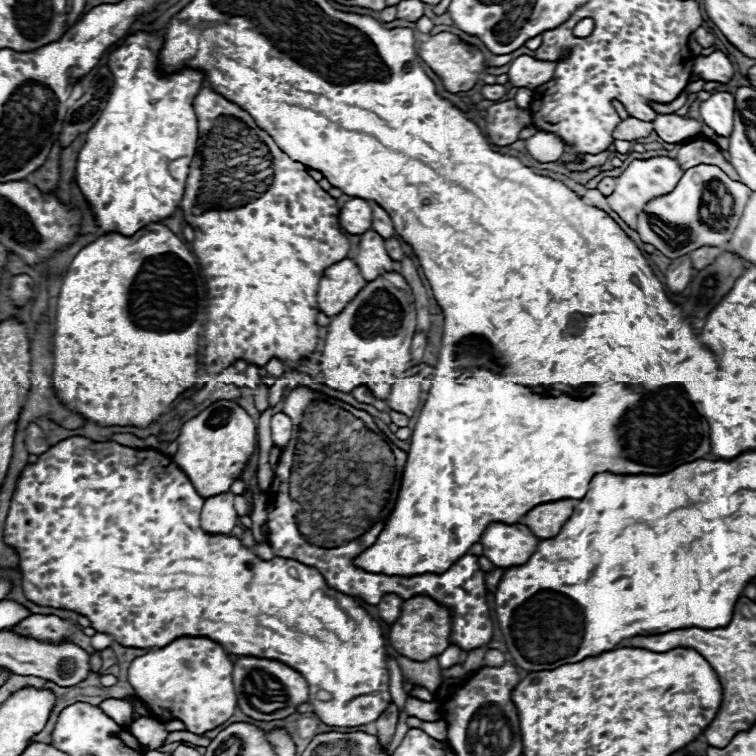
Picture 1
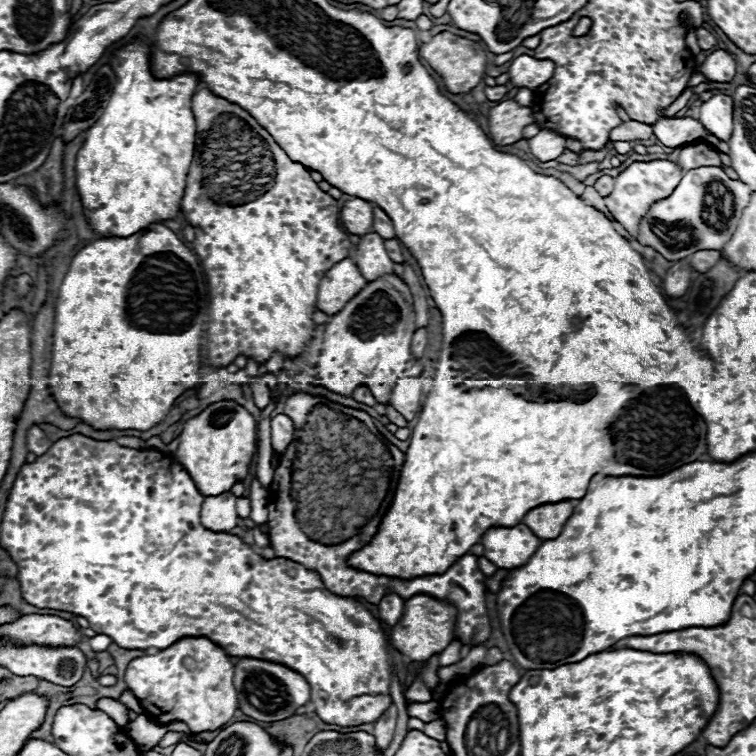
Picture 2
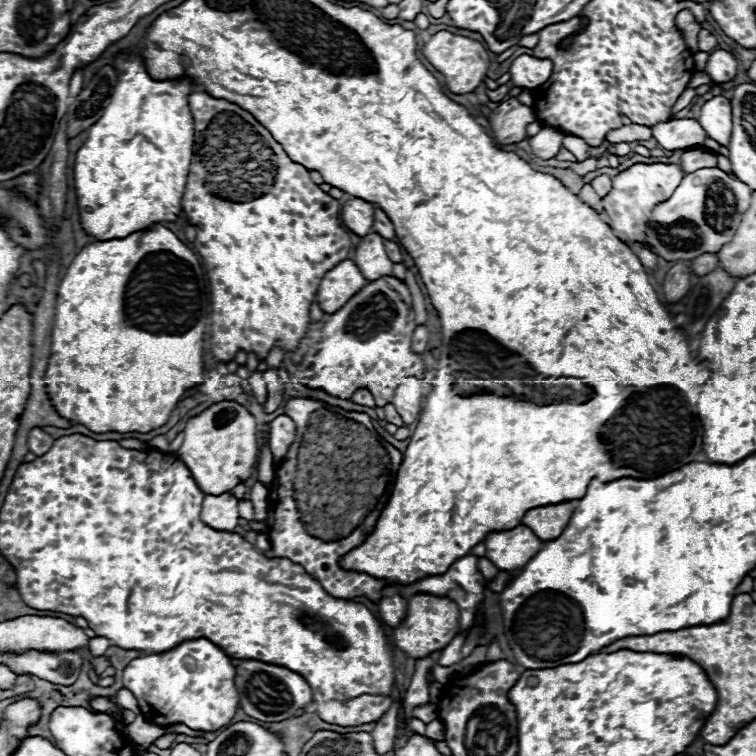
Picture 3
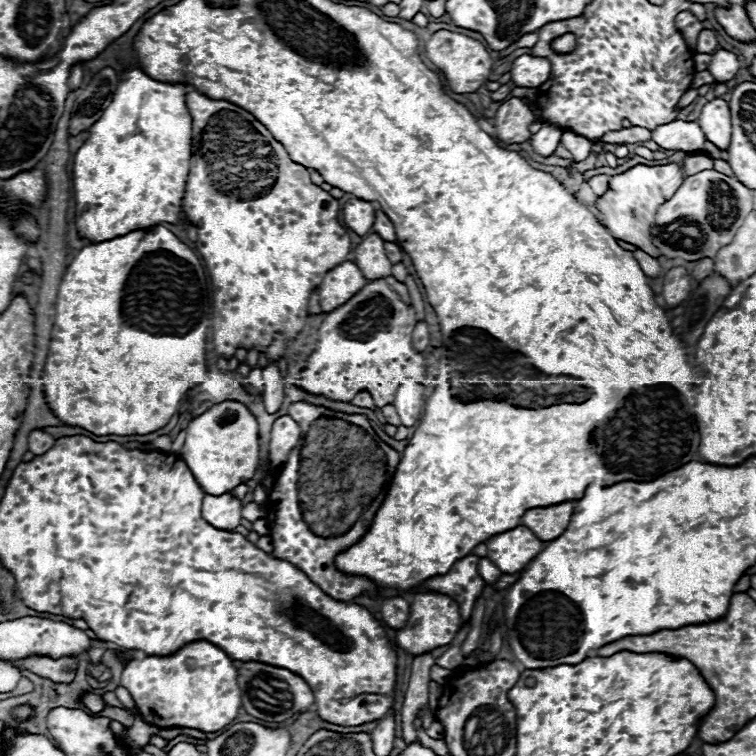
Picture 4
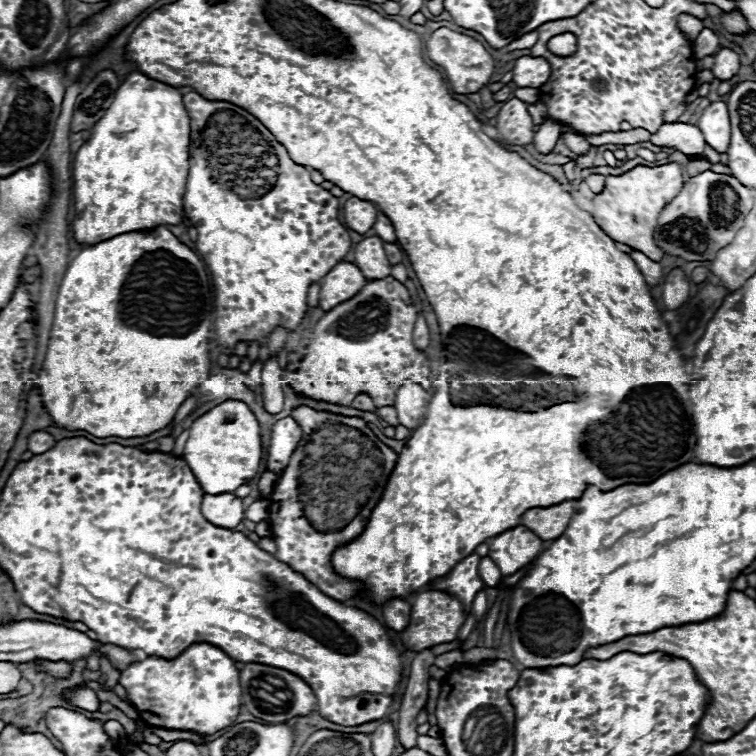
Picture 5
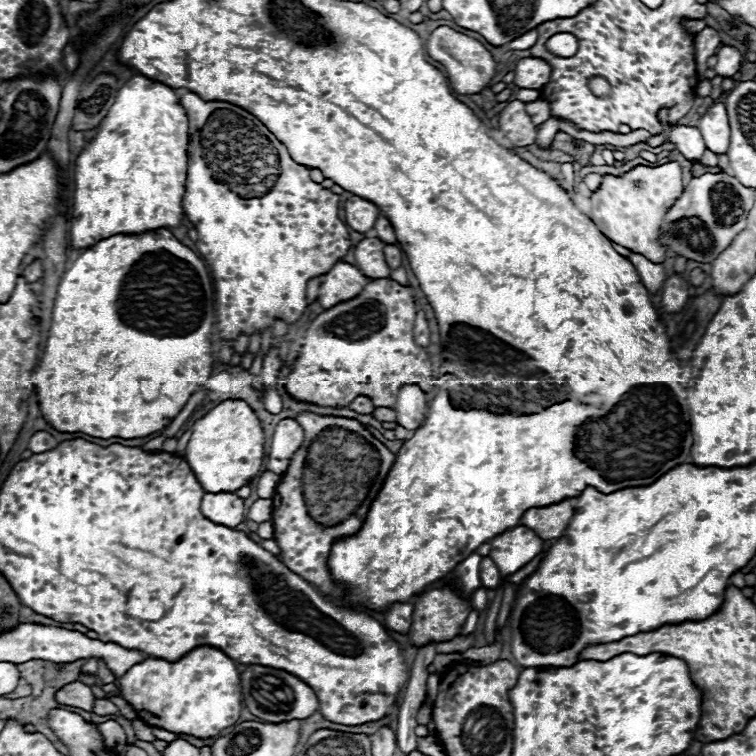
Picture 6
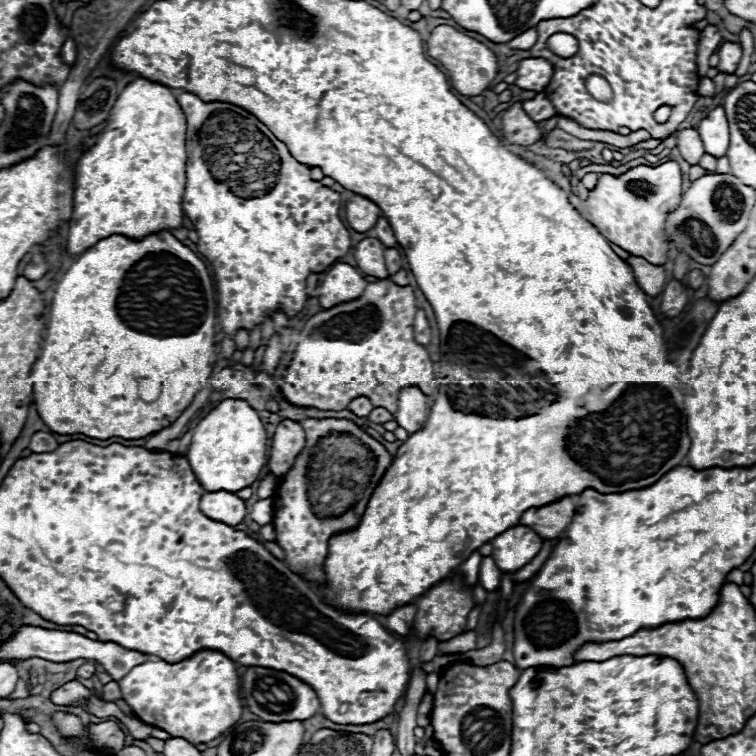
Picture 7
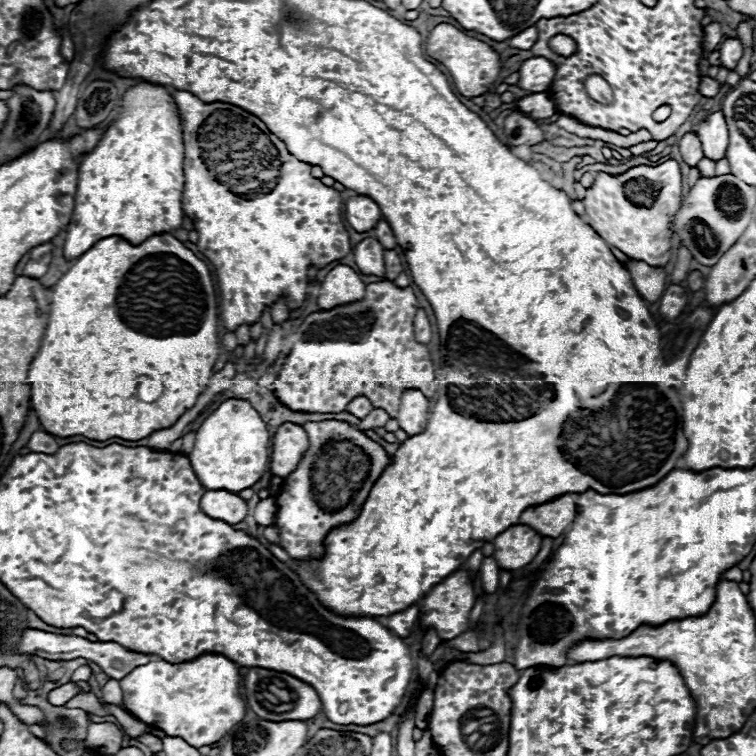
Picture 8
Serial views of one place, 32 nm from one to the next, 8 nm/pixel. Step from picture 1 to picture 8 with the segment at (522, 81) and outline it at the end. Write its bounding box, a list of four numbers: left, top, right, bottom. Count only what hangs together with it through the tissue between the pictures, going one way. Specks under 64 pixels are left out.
[518,56,552,92]

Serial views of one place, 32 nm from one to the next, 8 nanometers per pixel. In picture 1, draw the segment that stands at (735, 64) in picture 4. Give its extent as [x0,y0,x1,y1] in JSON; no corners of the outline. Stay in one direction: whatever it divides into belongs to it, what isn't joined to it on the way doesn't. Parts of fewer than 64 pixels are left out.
[692,52,734,82]

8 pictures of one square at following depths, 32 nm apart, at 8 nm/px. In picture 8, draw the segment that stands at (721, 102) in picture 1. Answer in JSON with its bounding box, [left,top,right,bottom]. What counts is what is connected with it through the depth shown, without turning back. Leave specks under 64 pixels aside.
[698,110,728,160]

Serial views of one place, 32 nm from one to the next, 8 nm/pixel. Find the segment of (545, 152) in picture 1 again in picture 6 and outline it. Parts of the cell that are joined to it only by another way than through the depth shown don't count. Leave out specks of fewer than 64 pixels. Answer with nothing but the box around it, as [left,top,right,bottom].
[536,118,560,148]

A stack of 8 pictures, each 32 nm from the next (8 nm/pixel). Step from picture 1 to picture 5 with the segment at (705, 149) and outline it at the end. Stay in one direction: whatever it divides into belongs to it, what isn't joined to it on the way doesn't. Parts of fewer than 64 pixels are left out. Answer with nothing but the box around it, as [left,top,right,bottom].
[686,158,712,176]

